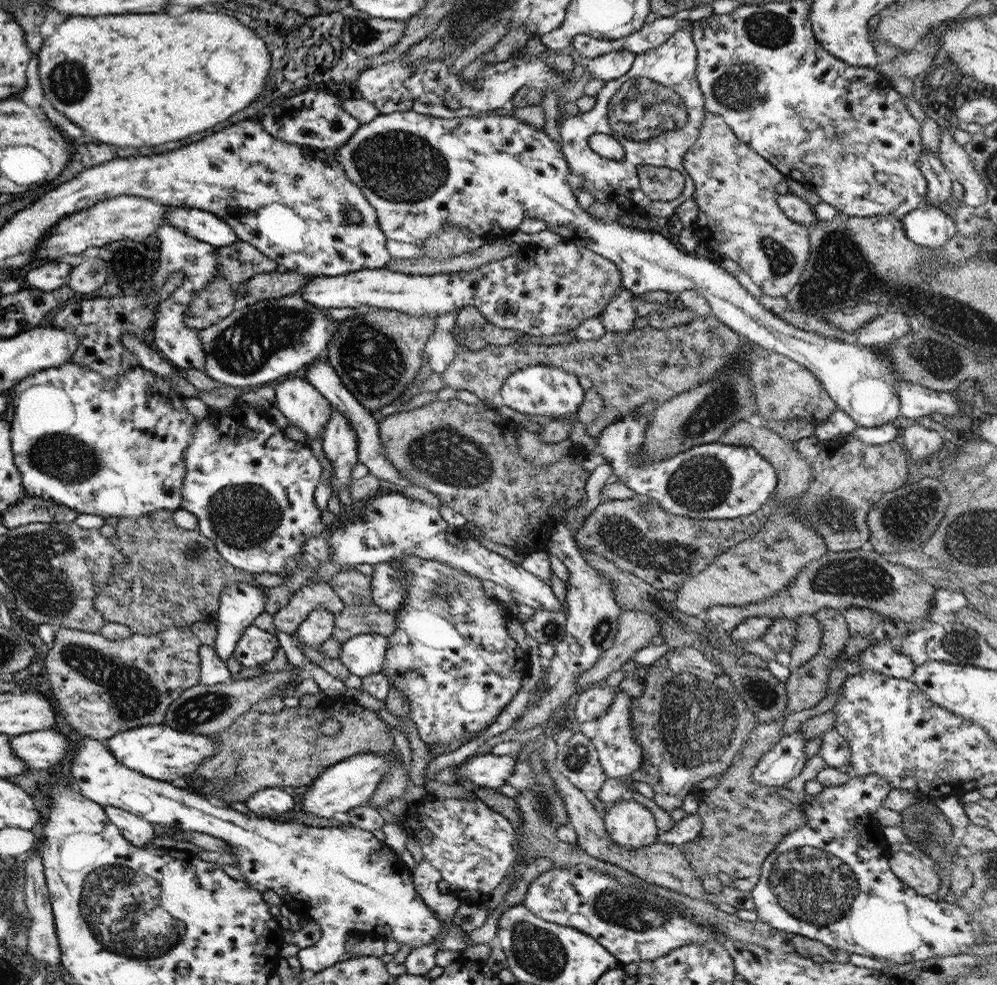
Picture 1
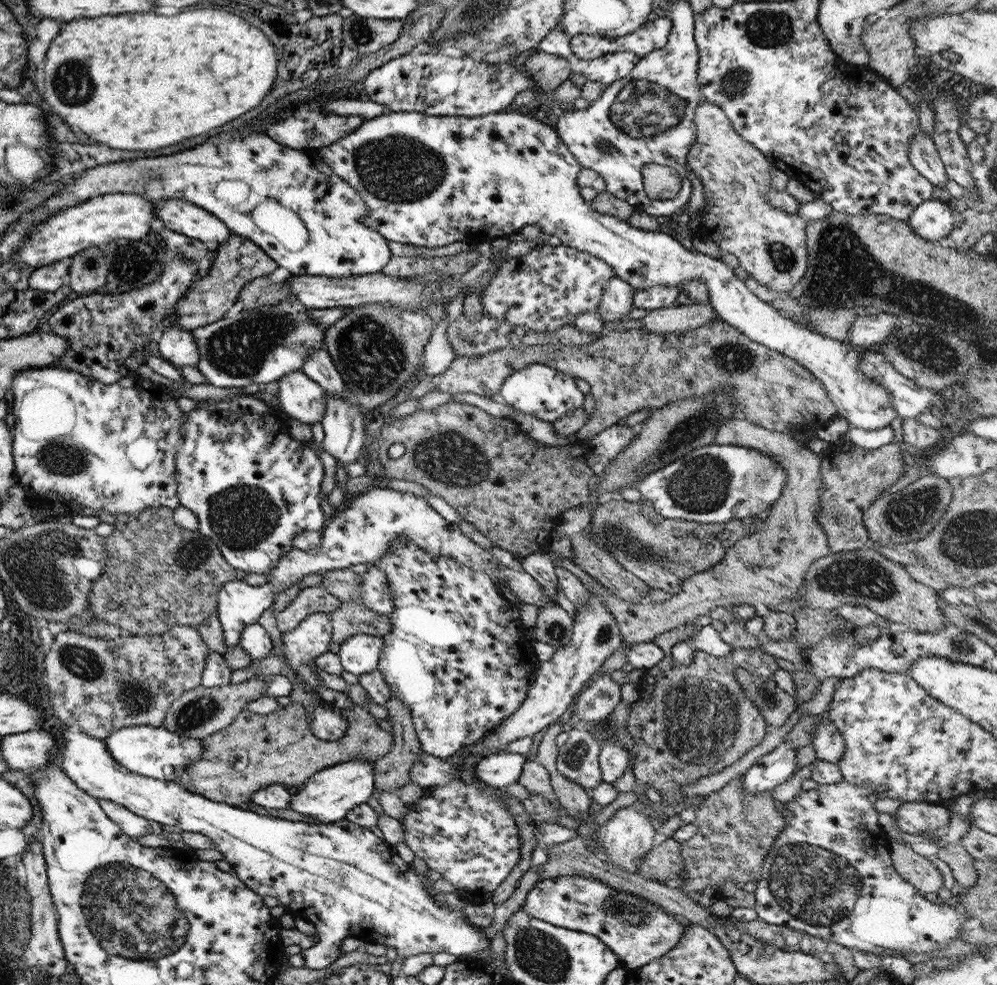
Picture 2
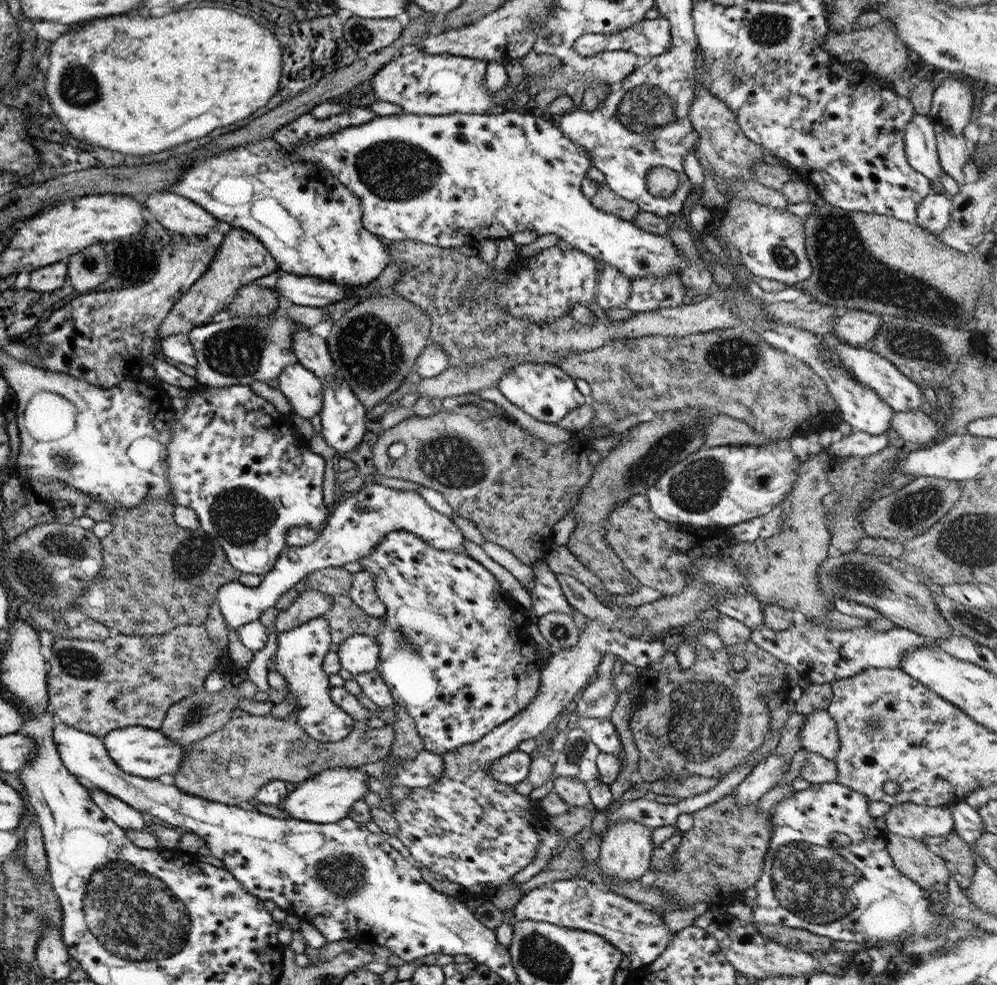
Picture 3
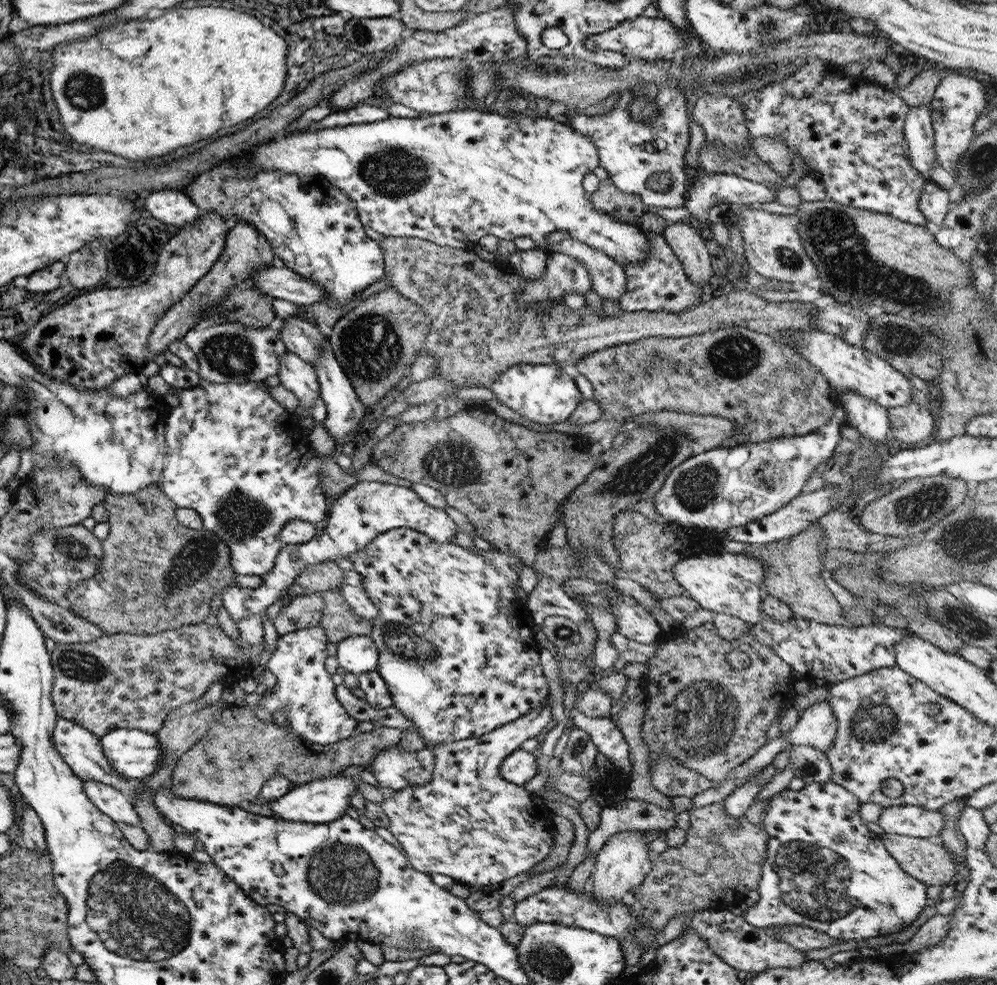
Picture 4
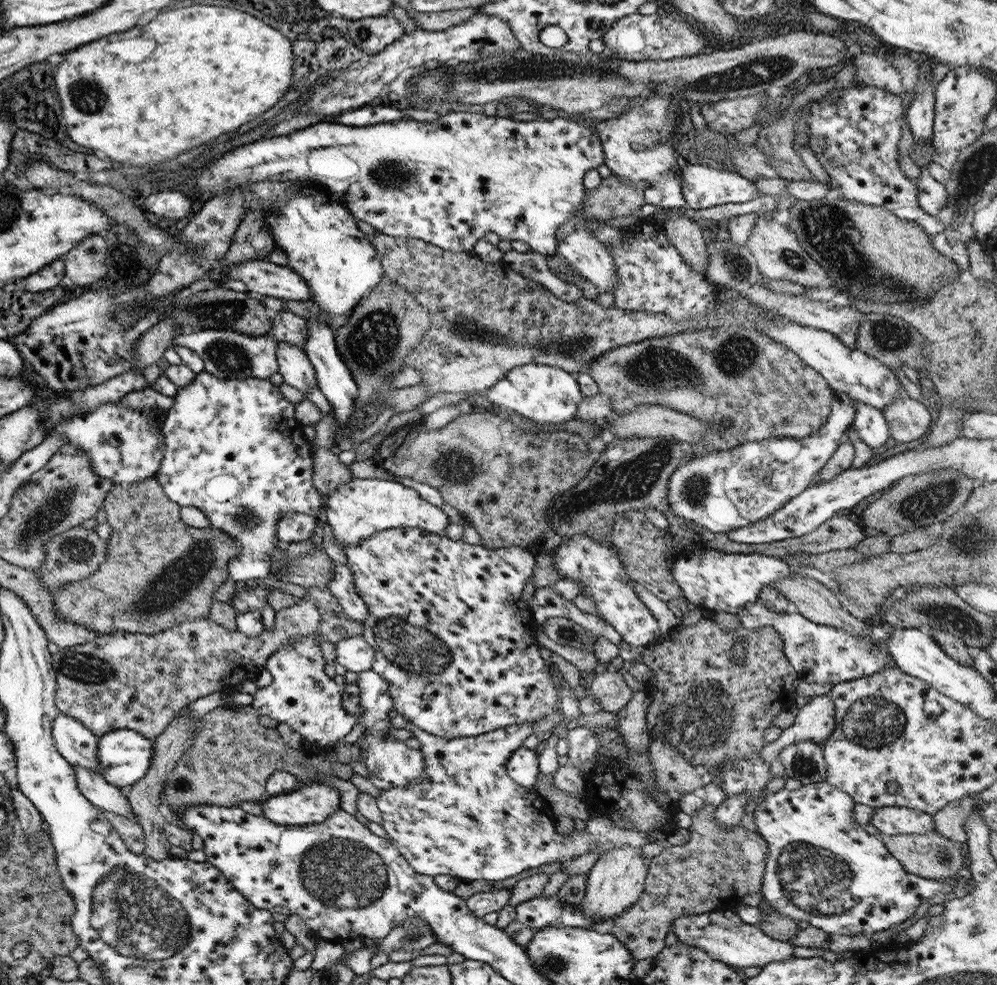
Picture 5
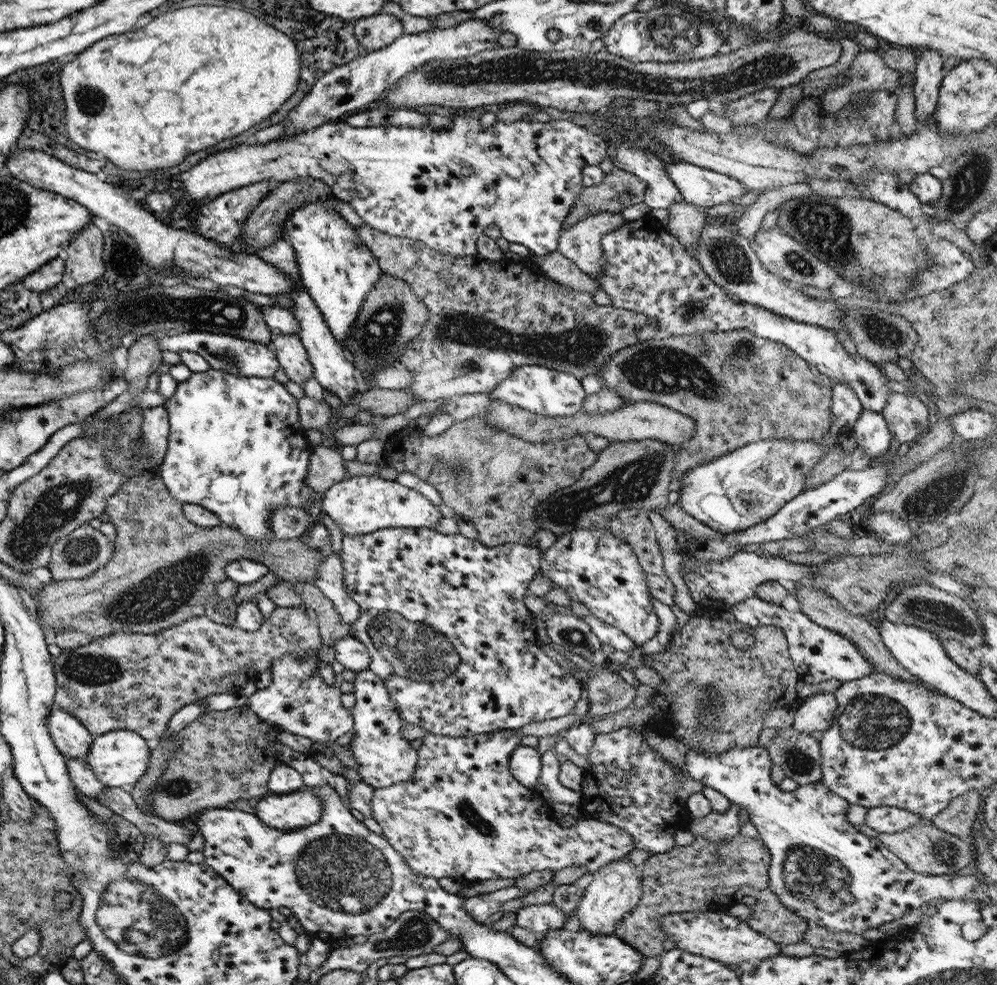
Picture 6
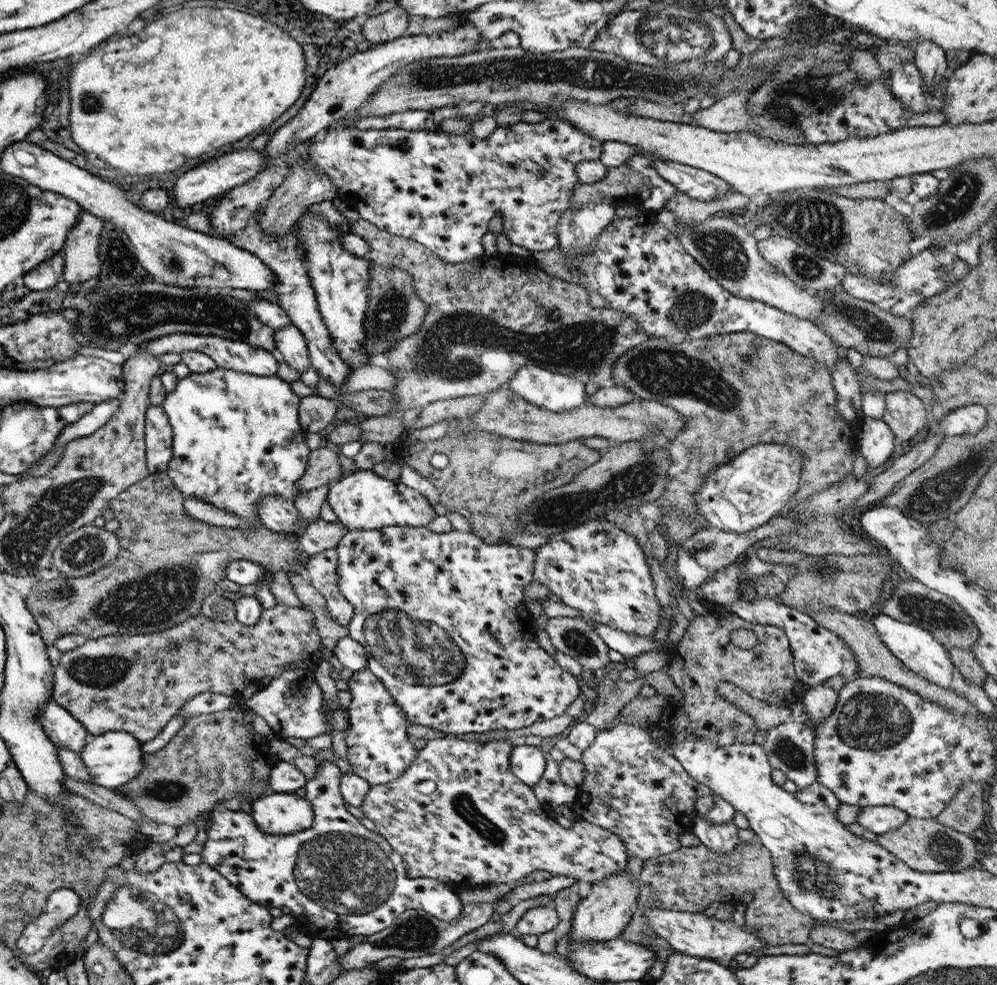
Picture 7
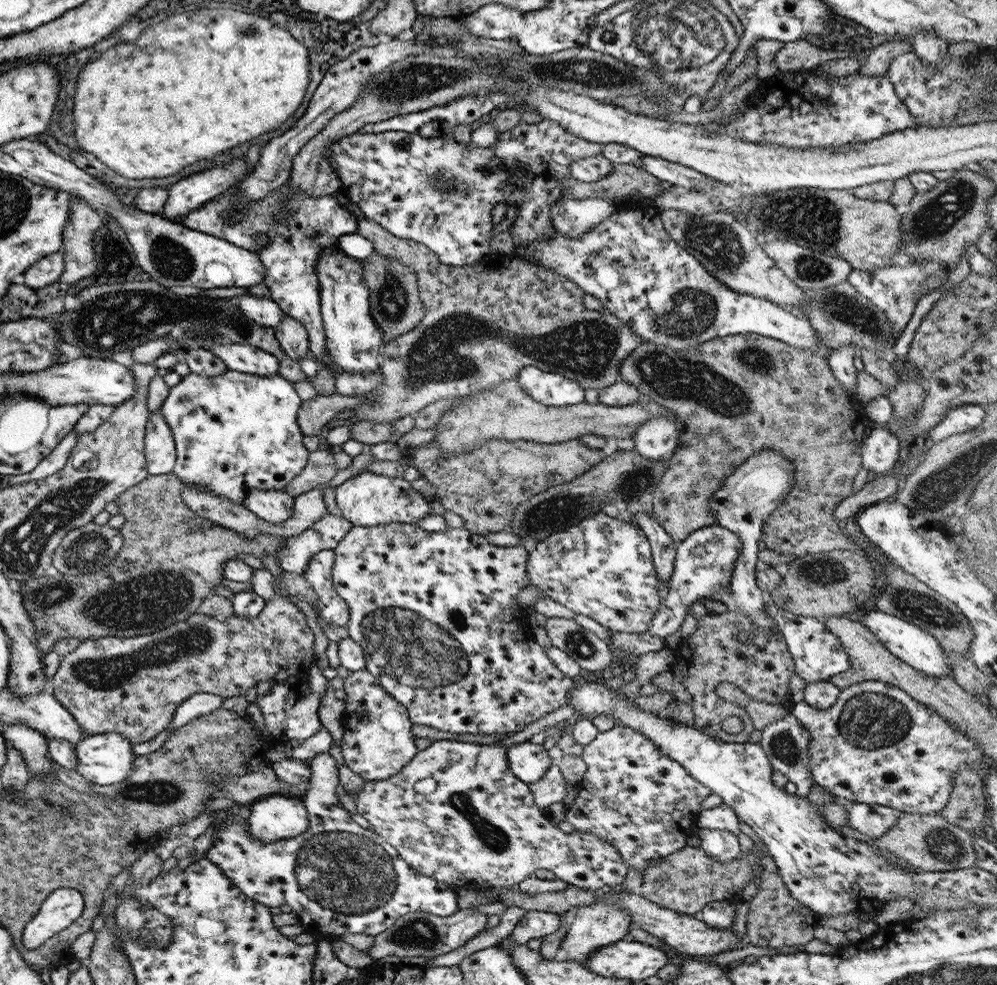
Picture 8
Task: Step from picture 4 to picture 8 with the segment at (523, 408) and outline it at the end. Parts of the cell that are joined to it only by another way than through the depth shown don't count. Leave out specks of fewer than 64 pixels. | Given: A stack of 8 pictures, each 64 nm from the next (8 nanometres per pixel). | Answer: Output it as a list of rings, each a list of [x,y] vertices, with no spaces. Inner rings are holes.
[[[519,367],[516,380],[535,402],[555,407],[581,407],[584,390],[573,380],[535,367]]]

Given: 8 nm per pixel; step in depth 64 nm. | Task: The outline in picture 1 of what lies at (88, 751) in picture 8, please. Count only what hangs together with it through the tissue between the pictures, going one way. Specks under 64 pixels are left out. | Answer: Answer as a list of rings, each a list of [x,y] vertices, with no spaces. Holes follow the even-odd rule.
[[[167,725],[139,726],[123,730],[107,739],[106,748],[113,758],[123,766],[146,777],[176,783],[184,778],[203,761],[217,753],[217,744],[210,736],[195,734],[188,729],[175,731]]]

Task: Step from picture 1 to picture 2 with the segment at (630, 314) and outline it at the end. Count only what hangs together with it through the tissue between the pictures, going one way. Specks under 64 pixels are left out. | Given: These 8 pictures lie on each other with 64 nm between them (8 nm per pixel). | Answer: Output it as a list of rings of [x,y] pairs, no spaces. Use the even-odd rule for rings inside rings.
[[[611,275],[603,289],[601,289],[601,299],[597,305],[597,311],[603,322],[618,322],[627,320],[626,314],[630,311],[631,299],[633,298],[633,288],[629,283],[621,280],[617,275]]]

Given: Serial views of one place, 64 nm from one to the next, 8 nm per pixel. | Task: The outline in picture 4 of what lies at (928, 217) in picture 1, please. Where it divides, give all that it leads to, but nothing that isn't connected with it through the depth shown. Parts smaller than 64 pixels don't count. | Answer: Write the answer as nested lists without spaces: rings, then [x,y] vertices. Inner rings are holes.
[[[925,176],[921,195],[919,195],[918,209],[925,217],[926,224],[931,230],[935,230],[945,219],[947,214],[947,191],[939,187],[935,182]]]

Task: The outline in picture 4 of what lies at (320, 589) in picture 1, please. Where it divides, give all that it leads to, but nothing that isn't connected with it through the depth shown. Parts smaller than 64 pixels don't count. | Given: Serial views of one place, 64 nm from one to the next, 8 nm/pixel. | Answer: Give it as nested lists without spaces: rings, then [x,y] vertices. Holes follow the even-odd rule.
[[[307,592],[304,598],[292,600],[272,622],[278,637],[318,626],[324,605],[319,594]]]

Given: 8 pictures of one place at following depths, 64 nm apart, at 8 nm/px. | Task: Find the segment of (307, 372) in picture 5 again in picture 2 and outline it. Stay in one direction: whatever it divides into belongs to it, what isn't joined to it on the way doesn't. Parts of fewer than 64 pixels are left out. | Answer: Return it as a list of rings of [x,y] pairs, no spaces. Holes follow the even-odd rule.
[[[300,370],[291,371],[278,378],[278,411],[287,417],[312,426],[321,422],[325,411],[324,391]]]

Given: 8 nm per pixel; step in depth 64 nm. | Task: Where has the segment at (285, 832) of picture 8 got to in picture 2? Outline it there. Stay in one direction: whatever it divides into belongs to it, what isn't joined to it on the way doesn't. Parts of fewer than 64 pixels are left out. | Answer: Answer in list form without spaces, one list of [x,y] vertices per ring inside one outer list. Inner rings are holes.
[[[349,760],[319,770],[307,778],[290,796],[289,808],[311,820],[322,823],[334,823],[344,818],[344,815],[357,804],[365,802],[372,796],[374,790],[374,774],[372,764],[367,760]]]

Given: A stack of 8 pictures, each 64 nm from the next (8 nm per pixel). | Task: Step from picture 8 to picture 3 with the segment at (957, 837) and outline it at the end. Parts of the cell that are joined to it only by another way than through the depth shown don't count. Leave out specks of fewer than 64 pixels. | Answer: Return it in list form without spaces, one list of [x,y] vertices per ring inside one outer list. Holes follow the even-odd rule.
[[[885,832],[887,852],[897,870],[924,889],[944,890],[949,872],[945,859],[933,853],[920,839]]]

